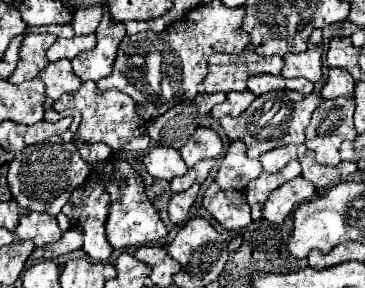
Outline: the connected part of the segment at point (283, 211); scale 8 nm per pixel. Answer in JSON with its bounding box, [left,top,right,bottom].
[263,177,315,225]

